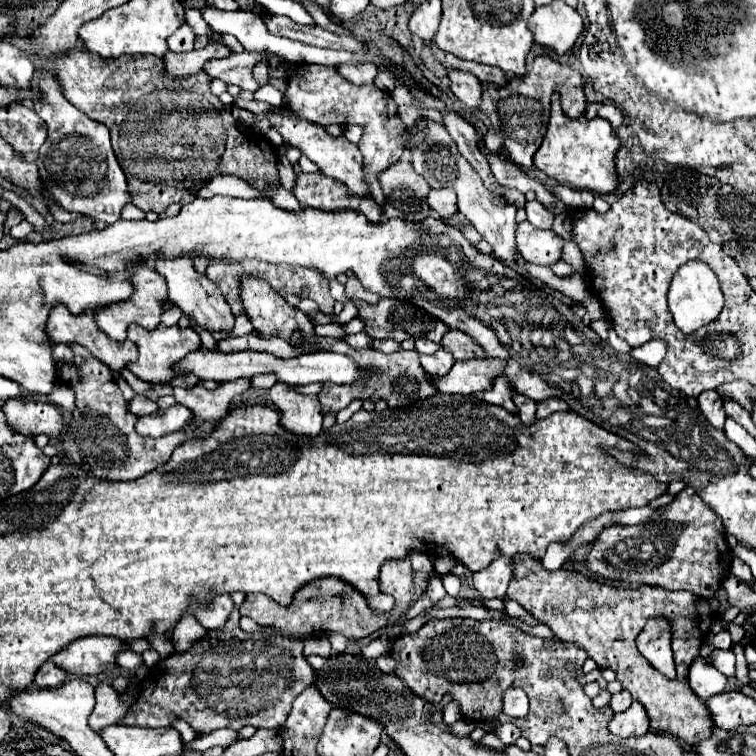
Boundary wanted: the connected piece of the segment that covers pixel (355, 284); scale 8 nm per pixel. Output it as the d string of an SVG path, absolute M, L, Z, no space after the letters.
M351 277L351 279L347 281L347 285L345 285L345 293L347 293L347 297L355 297L355 299L361 299L361 301L365 301L365 303L375 303L375 301L381 299L379 295L373 295L373 293L365 291L363 285L361 285L355 277Z

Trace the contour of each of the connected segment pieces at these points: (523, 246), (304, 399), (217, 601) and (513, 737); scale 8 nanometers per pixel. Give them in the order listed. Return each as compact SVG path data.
M529 221L517 225L517 249L519 253L537 265L551 267L561 259L563 239L555 231L543 231L533 227Z
M277 381L271 387L271 401L281 411L281 425L291 433L317 435L321 431L323 409L317 395L301 395L293 385Z
M229 595L215 597L213 605L197 605L197 601L193 601L193 609L189 611L205 629L221 629L233 611L233 601Z
M509 723L500 725L498 729L495 730L496 734L497 732L499 738L505 745L515 744L515 741L521 736L519 728Z

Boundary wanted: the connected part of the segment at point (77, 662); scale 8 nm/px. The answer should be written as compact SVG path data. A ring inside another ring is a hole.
M83 637L55 653L51 661L71 675L99 675L115 667L115 655L127 645L115 637Z

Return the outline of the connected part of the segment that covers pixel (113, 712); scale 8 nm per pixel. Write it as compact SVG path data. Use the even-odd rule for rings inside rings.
M99 683L95 687L95 695L97 695L97 705L95 705L93 713L89 715L89 727L93 731L101 733L107 725L119 723L121 715L127 713L129 705L123 703L119 699L119 693L107 683Z

